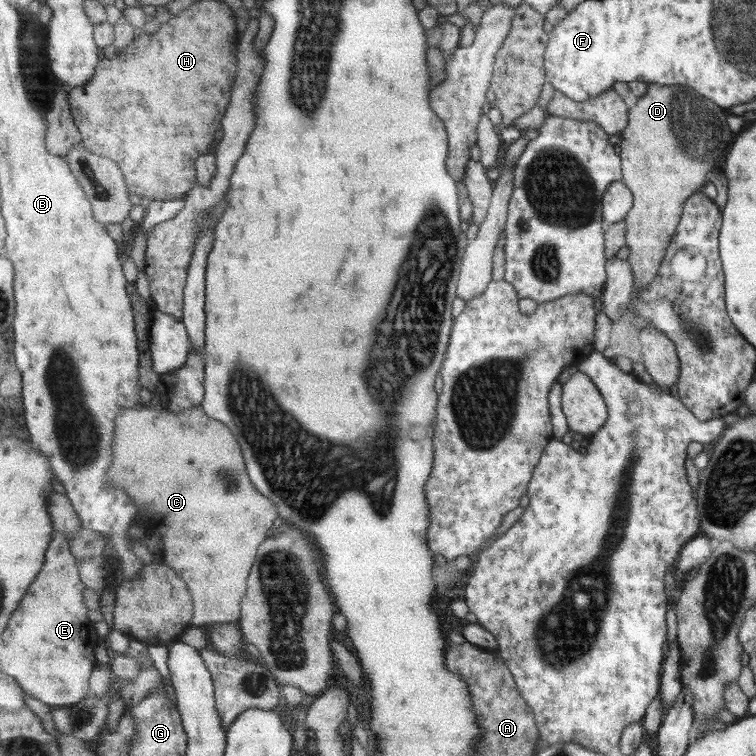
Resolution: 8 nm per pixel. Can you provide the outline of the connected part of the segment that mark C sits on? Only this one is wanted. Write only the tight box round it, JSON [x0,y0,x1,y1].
[108,405,280,627]

